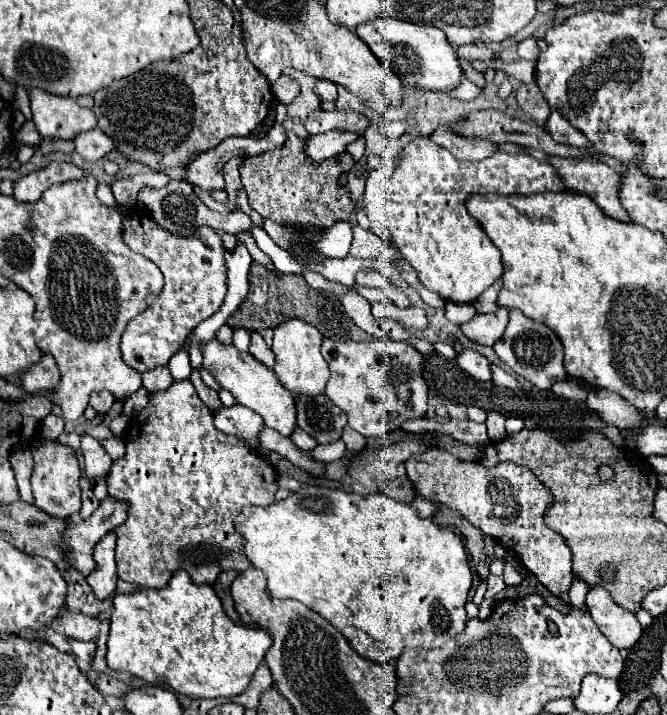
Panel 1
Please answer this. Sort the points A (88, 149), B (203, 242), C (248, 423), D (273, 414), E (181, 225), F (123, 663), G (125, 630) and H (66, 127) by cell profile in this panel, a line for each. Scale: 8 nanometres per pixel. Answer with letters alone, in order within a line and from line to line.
A
B
C
D
E
F G
H

